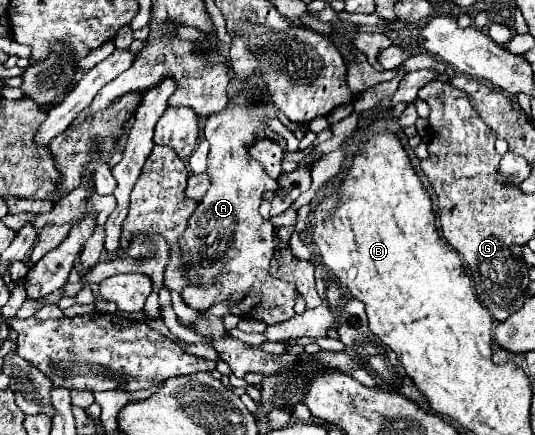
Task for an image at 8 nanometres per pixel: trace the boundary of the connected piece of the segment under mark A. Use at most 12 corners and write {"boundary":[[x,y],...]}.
{"boundary":[[257,90],[205,122],[211,188],[179,236],[197,312],[295,316],[269,274],[279,185],[247,150],[267,120]]}

